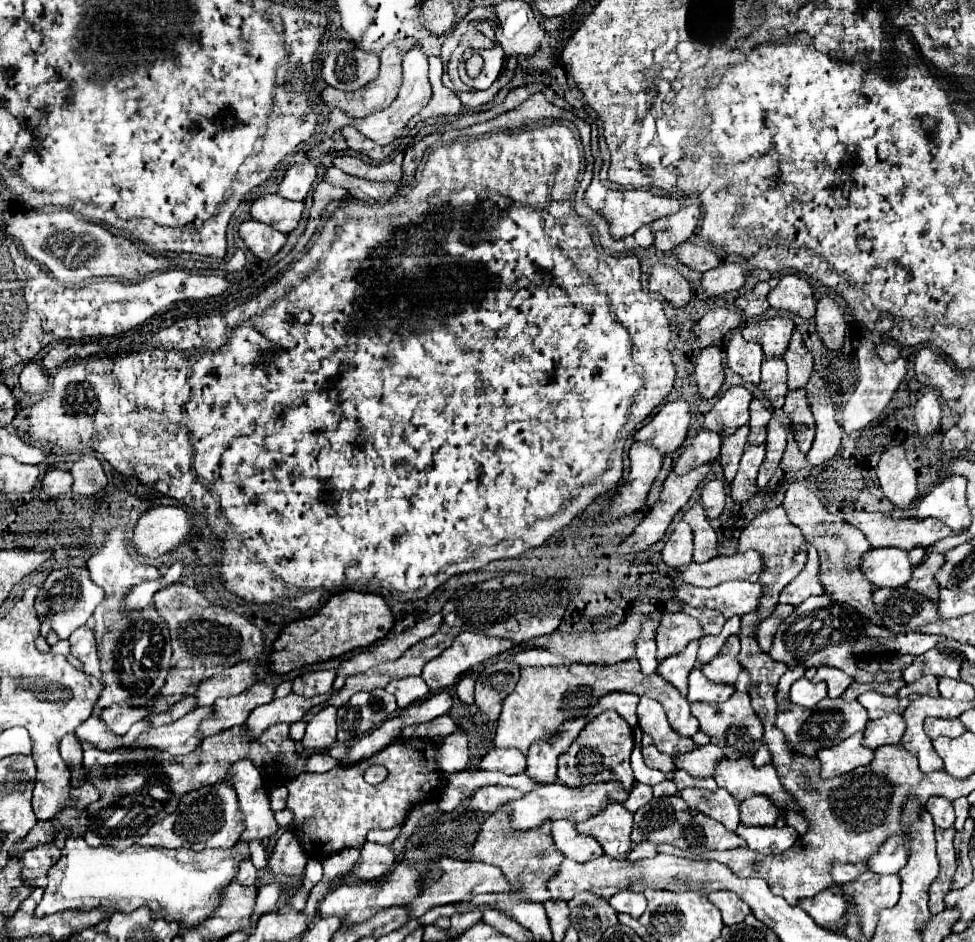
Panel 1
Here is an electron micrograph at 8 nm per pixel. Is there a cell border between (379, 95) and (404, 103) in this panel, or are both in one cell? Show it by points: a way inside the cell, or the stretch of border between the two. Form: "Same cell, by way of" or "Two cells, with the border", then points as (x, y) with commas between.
Two cells, with the border (331, 110), (341, 109), (348, 113), (350, 117), (362, 118), (376, 111), (388, 108), (397, 97), (399, 86), (401, 86), (403, 54)

